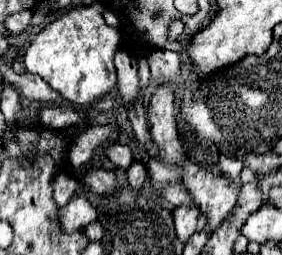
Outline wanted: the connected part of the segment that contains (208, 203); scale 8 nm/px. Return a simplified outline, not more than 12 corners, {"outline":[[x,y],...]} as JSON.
{"outline":[[184,162],[184,186],[208,216],[208,234],[238,200],[232,182],[210,166]]}

